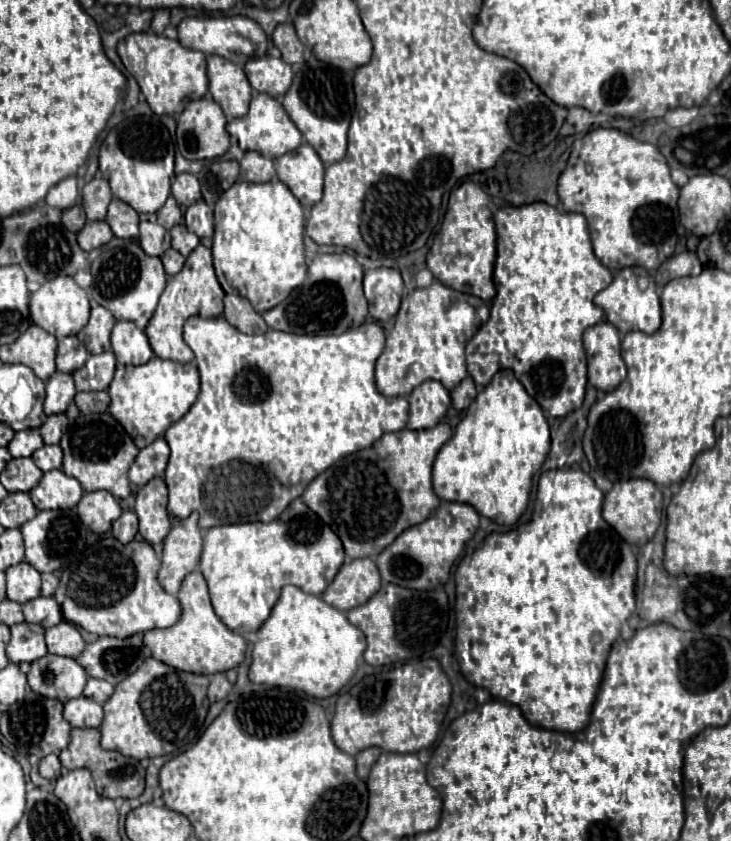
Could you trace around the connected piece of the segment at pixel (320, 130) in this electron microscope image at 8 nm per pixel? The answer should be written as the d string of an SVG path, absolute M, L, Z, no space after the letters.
M299 64L293 84L283 98L283 108L325 164L339 162L345 156L347 128L355 110L353 72L343 72L327 64Z

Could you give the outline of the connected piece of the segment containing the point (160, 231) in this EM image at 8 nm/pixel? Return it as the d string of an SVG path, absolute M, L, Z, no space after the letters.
M157 219L140 220L139 244L149 256L161 256L171 246L171 238L169 238L169 232L159 226Z

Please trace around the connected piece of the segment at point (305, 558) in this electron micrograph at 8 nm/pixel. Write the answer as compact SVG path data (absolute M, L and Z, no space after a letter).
M297 498L273 522L267 522L267 524L249 522L249 524L229 524L229 526L209 528L203 540L199 570L205 576L205 582L209 586L209 596L211 596L215 614L233 632L247 634L247 632L255 632L267 620L273 604L279 598L279 590L285 584L297 586L309 594L319 596L331 584L343 560L345 560L345 554L337 534L325 522L321 522L321 518L311 508L307 508L301 498Z

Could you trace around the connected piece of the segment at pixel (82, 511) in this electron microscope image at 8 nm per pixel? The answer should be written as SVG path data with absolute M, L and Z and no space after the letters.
M95 490L95 492L87 492L81 502L77 504L77 514L79 520L93 532L97 534L105 534L107 530L111 530L113 520L117 520L121 516L121 506L119 502L113 498L111 492L107 490Z

